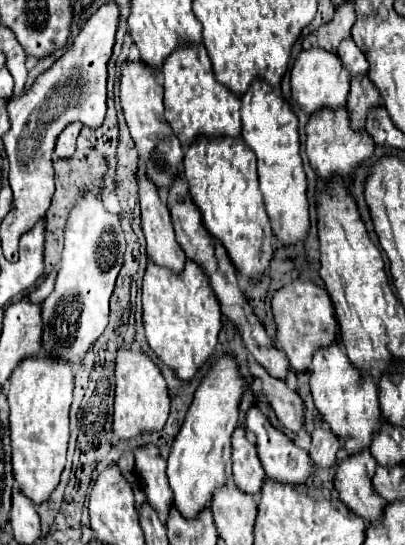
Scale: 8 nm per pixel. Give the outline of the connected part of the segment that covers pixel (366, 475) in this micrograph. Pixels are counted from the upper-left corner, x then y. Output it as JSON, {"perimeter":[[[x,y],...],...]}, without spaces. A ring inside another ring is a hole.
{"perimeter":[[[366,450],[362,456],[346,456],[338,460],[334,480],[340,500],[368,524],[382,520],[386,508],[386,500],[382,500],[372,488],[374,470],[374,458],[370,456],[370,450]]]}

